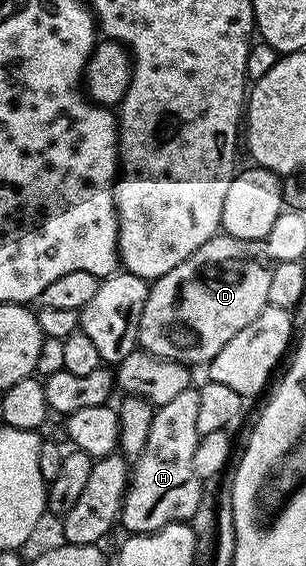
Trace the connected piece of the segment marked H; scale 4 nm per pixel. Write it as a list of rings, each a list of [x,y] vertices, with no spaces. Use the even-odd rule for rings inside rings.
[[[192,388],[185,392],[180,392],[178,396],[173,400],[169,400],[169,404],[158,407],[155,415],[153,416],[153,424],[149,424],[149,440],[145,440],[145,448],[141,452],[141,456],[134,459],[133,469],[129,474],[129,485],[127,487],[127,494],[123,498],[123,512],[121,515],[121,526],[122,529],[127,529],[128,535],[132,534],[152,534],[157,532],[161,528],[165,528],[169,524],[174,522],[187,522],[191,520],[191,517],[199,510],[199,505],[203,502],[203,486],[204,483],[194,474],[193,468],[193,454],[197,451],[198,442],[201,435],[197,432],[197,396],[199,395],[198,389]]]

